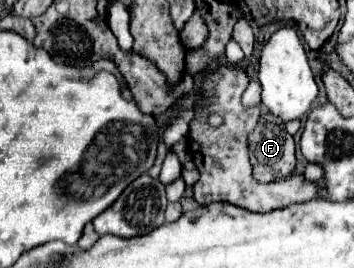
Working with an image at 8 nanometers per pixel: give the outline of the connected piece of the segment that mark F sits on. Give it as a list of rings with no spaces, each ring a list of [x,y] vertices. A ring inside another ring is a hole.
[[[262,114],[256,130],[250,134],[250,162],[254,166],[254,178],[260,182],[274,182],[288,178],[296,168],[296,144],[286,132],[282,120],[272,114]]]

